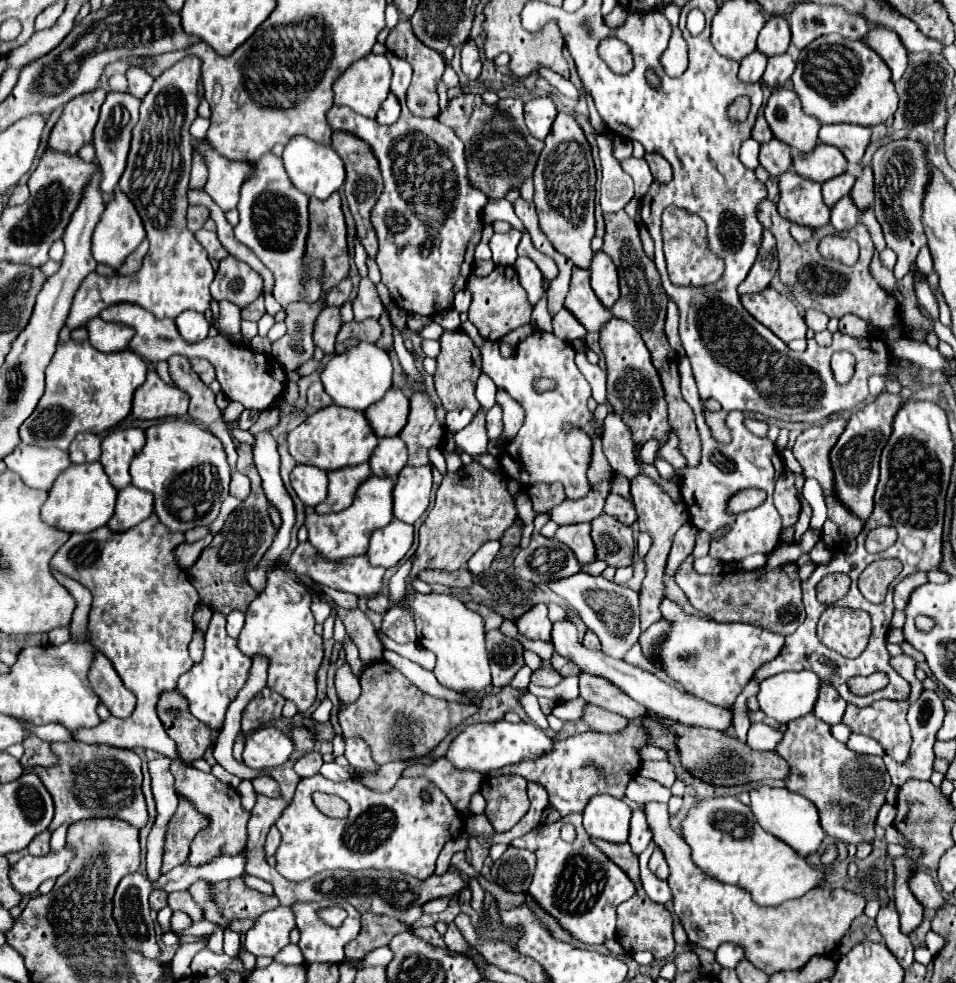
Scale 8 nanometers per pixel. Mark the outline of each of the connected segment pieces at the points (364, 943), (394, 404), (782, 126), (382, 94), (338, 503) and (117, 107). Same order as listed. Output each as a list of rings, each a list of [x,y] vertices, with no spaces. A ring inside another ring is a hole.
[[[362,914],[362,930],[360,934],[348,942],[346,950],[346,960],[348,962],[360,962],[364,960],[364,956],[372,950],[376,950],[378,946],[384,946],[390,942],[390,938],[394,938],[396,934],[408,930],[410,926],[398,922],[396,918],[390,916],[378,916],[378,914]]]
[[[390,388],[388,394],[380,402],[376,402],[376,406],[370,406],[366,410],[366,416],[376,436],[386,438],[400,434],[402,426],[408,420],[408,412],[410,412],[408,396],[398,388]]]
[[[774,88],[764,108],[766,122],[780,142],[798,152],[812,152],[818,144],[820,122],[810,114],[804,114],[800,98],[794,90]]]
[[[368,54],[352,62],[352,66],[334,82],[334,104],[348,106],[366,118],[376,118],[380,104],[388,96],[390,76],[388,58]]]
[[[360,464],[360,466],[348,466],[340,470],[328,472],[330,486],[328,486],[328,498],[316,506],[318,514],[330,514],[330,512],[340,512],[348,508],[354,500],[356,488],[370,478],[370,466]]]
[[[108,92],[106,102],[100,108],[100,120],[94,128],[94,148],[96,148],[96,160],[100,166],[100,192],[112,194],[122,172],[126,166],[126,156],[130,150],[130,140],[132,140],[132,130],[138,122],[138,106],[140,100],[130,96],[128,92]]]

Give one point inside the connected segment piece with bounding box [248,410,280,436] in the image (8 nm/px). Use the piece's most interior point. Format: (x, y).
(269, 419)

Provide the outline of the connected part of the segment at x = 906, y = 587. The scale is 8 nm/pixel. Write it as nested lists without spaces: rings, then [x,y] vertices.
[[[918,572],[918,574],[910,574],[910,576],[902,578],[902,580],[896,584],[893,592],[894,606],[896,606],[896,609],[903,611],[906,608],[906,602],[908,602],[908,598],[910,598],[910,594],[912,594],[912,590],[914,590],[916,586],[920,586],[920,584],[926,584],[926,582],[928,582],[926,572]]]

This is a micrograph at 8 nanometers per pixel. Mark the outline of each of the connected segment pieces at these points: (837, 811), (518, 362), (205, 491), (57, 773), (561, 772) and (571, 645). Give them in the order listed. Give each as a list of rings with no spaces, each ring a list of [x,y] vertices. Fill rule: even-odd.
[[[814,714],[788,722],[776,752],[790,764],[790,774],[784,780],[786,788],[808,798],[818,808],[826,834],[844,844],[872,844],[878,810],[886,802],[886,792],[892,786],[880,756],[852,752],[830,734],[830,724],[818,720]]]
[[[534,330],[518,344],[518,350],[512,358],[504,358],[500,354],[498,342],[484,342],[480,352],[482,372],[494,380],[496,388],[506,390],[526,410],[524,426],[514,438],[514,446],[518,448],[518,456],[522,462],[516,480],[522,486],[530,486],[536,482],[562,482],[568,498],[578,500],[586,496],[590,490],[586,470],[592,456],[592,438],[584,432],[584,426],[592,420],[592,412],[586,406],[592,390],[574,362],[574,348],[558,340],[550,332]],[[540,376],[554,378],[558,386],[552,392],[538,394],[534,390],[534,380]],[[568,422],[572,428],[564,430],[564,424]]]
[[[168,420],[146,430],[146,446],[130,464],[132,484],[154,494],[154,512],[172,532],[210,526],[228,498],[230,466],[222,442],[196,422]]]
[[[76,740],[54,742],[52,750],[58,754],[60,762],[52,768],[32,768],[48,792],[54,798],[56,814],[50,824],[54,832],[62,824],[72,824],[90,818],[118,818],[136,828],[142,828],[148,822],[142,786],[140,756],[134,750],[122,750],[108,744],[84,744]]]
[[[632,720],[626,726],[626,730],[618,734],[602,734],[602,732],[576,734],[564,742],[556,742],[554,752],[536,762],[504,766],[500,770],[488,772],[486,776],[520,774],[528,782],[544,786],[550,796],[550,806],[554,806],[562,816],[582,812],[594,794],[610,794],[614,798],[624,798],[626,784],[636,776],[640,768],[640,756],[636,754],[636,748],[646,744],[646,734],[640,728],[640,724],[642,720]]]
[[[570,620],[554,622],[554,626],[552,626],[552,644],[554,644],[554,648],[556,648],[556,652],[560,656],[572,660],[582,672],[608,678],[612,684],[622,688],[630,698],[636,698],[636,702],[640,702],[642,706],[646,706],[648,710],[652,710],[652,712],[656,712],[660,716],[666,716],[666,718],[670,718],[674,722],[680,722],[684,726],[714,728],[714,730],[720,730],[720,732],[726,732],[732,726],[732,712],[728,708],[716,706],[716,704],[712,704],[708,700],[702,700],[702,698],[698,698],[694,694],[680,692],[678,688],[674,688],[668,682],[664,682],[660,676],[650,674],[646,670],[640,670],[638,666],[632,666],[632,664],[628,664],[624,660],[610,658],[610,656],[602,654],[600,650],[588,650],[586,646],[582,646],[578,642],[576,626]]]

